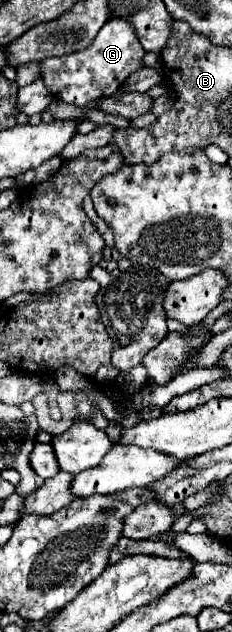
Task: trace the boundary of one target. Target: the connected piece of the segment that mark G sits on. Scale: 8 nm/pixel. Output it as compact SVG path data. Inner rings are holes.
M109 20L103 24L103 28L99 30L99 34L91 42L91 46L87 46L87 50L67 54L67 60L65 58L47 58L41 64L43 82L53 92L55 98L59 98L67 104L85 106L99 98L113 96L121 88L121 84L127 80L127 76L141 68L143 56L145 56L145 52L143 52L143 48L139 48L139 40L135 40L135 32L131 32L131 24L127 24L127 20Z

